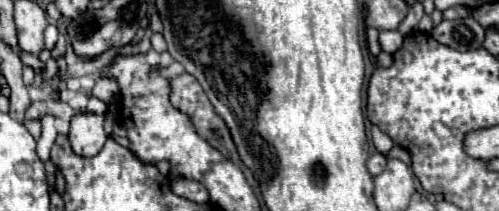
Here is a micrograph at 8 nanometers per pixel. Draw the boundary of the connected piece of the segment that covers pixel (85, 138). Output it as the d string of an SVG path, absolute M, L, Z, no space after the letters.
M83 113L75 115L71 119L71 131L69 131L69 143L75 155L79 157L95 157L101 147L107 141L105 129L103 129L103 115Z

